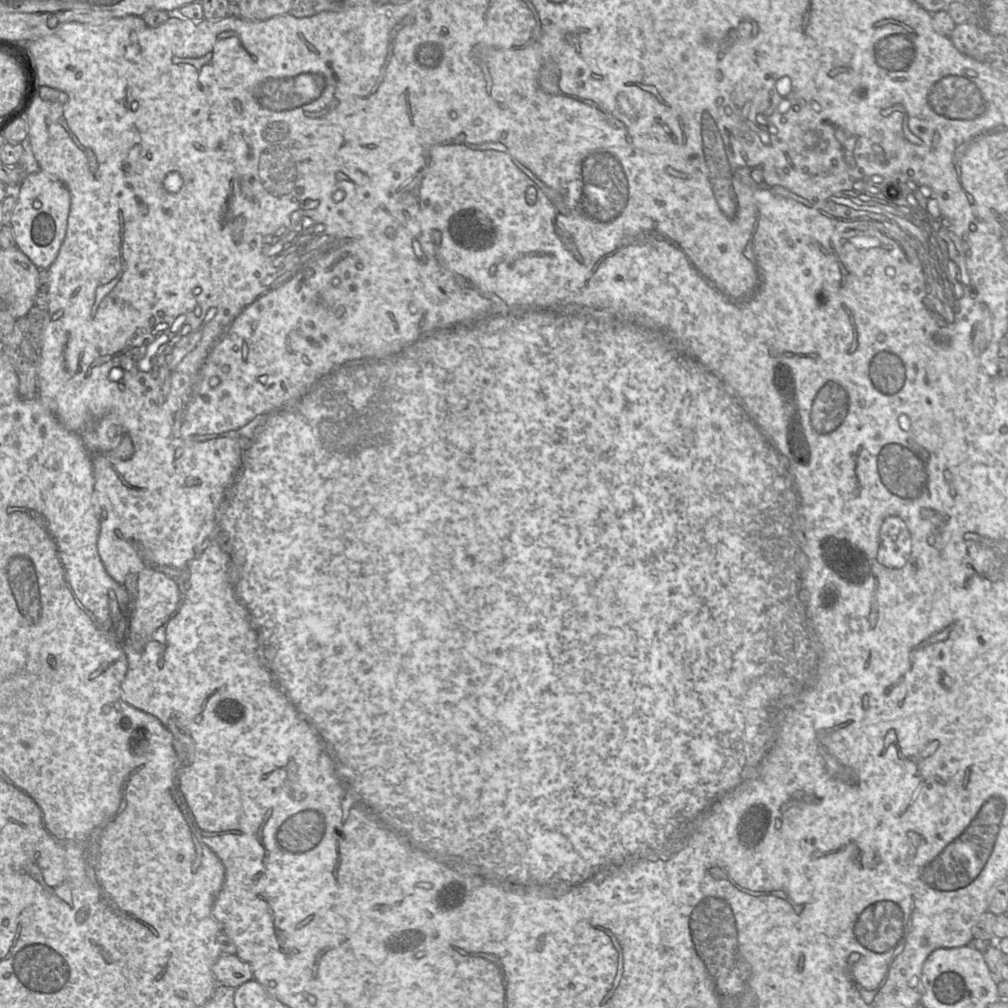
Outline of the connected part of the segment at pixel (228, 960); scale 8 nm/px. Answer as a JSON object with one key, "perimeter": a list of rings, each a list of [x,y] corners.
{"perimeter":[[[221,954],[213,965],[213,973],[218,985],[235,989],[253,979],[251,966],[236,954]]]}

